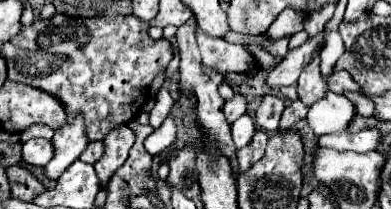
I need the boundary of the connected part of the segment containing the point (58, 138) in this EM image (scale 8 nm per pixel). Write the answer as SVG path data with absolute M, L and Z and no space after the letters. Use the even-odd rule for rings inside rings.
M83 115L75 117L73 123L65 123L63 127L59 127L53 135L53 145L55 157L45 165L45 175L49 179L57 179L75 159L79 159L83 149L89 145Z

